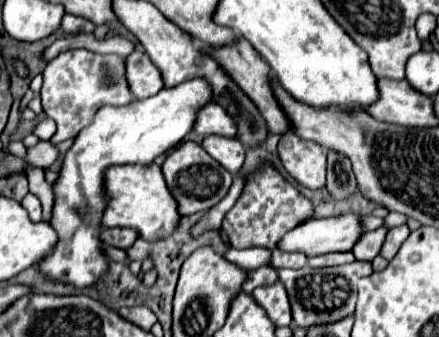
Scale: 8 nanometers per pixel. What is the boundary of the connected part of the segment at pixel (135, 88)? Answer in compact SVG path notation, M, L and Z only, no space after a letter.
M137 49L125 59L125 79L135 99L145 99L163 89L163 81L145 51Z

